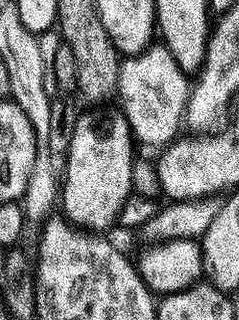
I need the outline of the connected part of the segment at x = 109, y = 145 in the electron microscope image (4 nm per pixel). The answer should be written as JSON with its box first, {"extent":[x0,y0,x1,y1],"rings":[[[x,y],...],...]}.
{"extent":[59,110,135,234],"rings":[[[85,110],[79,115],[67,154],[63,183],[59,188],[59,208],[74,228],[89,234],[105,234],[123,212],[130,199],[131,166],[135,159],[135,137],[120,110]]]}

